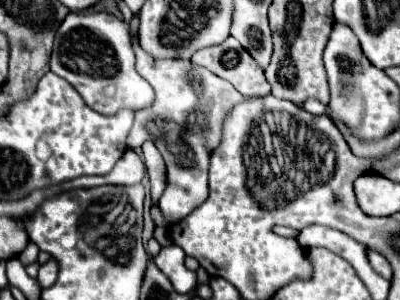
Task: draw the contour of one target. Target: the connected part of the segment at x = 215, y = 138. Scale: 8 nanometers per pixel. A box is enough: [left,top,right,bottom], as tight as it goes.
[129,29,243,225]

